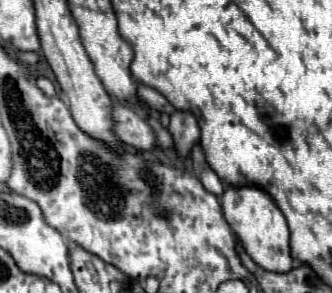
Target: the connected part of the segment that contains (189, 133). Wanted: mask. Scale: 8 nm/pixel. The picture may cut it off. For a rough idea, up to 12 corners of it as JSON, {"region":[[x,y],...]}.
{"region":[[176,111],[168,131],[180,157],[190,155],[200,141],[192,113]]}

